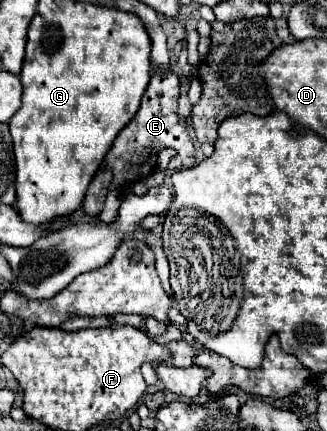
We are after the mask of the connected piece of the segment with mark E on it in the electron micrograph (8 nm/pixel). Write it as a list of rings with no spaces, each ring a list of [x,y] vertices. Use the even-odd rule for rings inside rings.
[[[154,67],[152,79],[150,79],[148,89],[142,97],[138,113],[120,131],[120,135],[116,137],[112,149],[108,151],[108,155],[104,159],[104,167],[112,169],[112,173],[114,173],[114,179],[112,179],[110,187],[114,187],[118,191],[126,191],[130,185],[134,185],[138,181],[144,181],[156,169],[158,153],[162,149],[168,149],[168,147],[178,151],[178,155],[174,155],[170,159],[170,171],[194,165],[196,149],[194,149],[192,137],[188,135],[186,119],[178,117],[178,97],[180,97],[180,79],[178,79],[178,75],[172,69],[162,71],[162,69]]]

